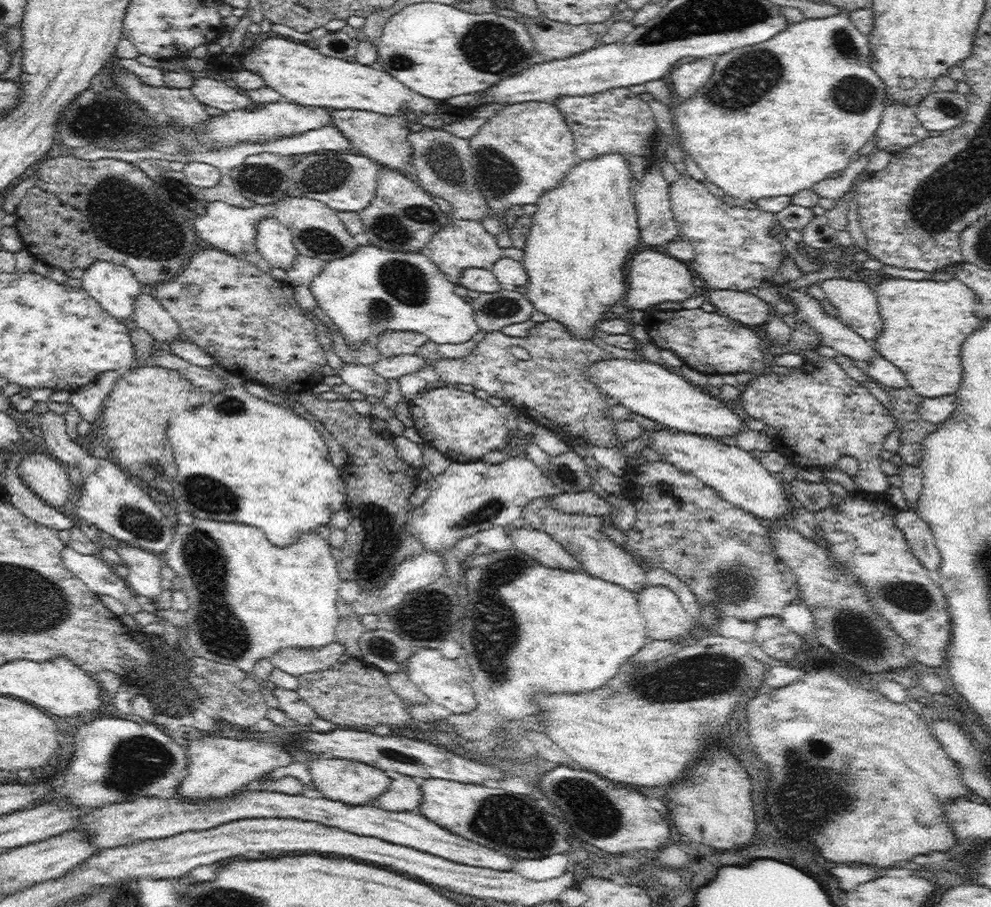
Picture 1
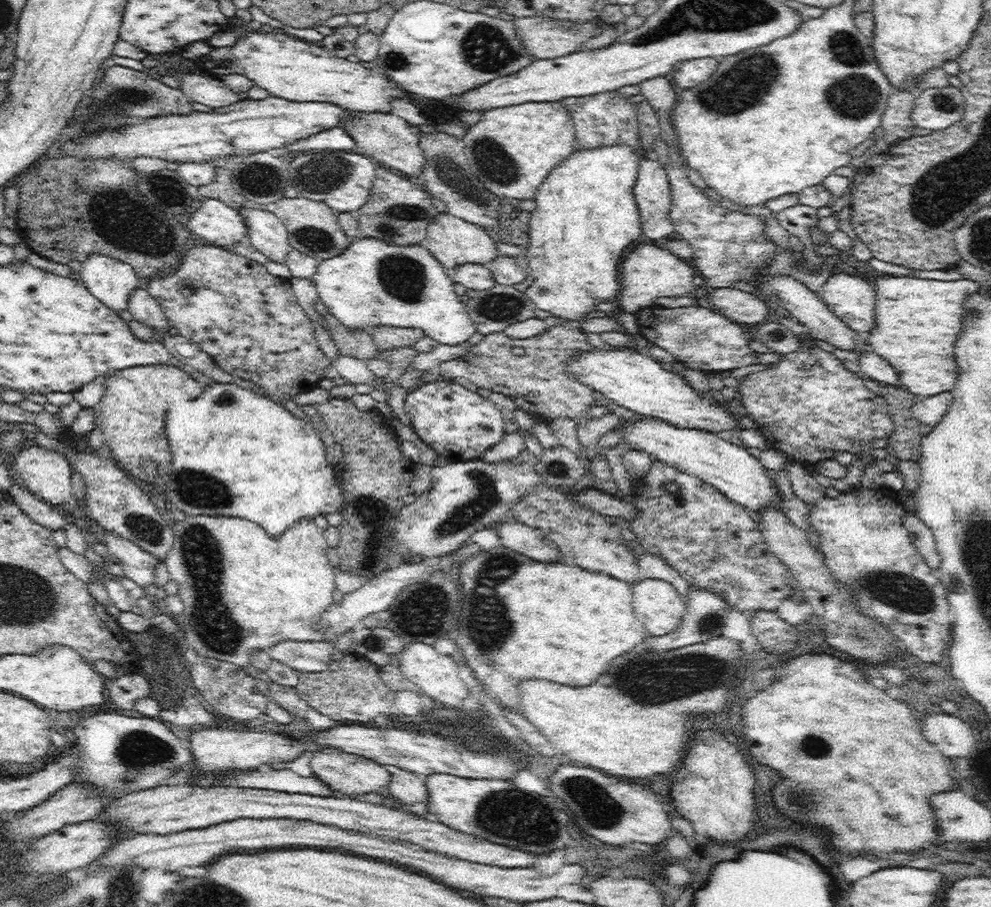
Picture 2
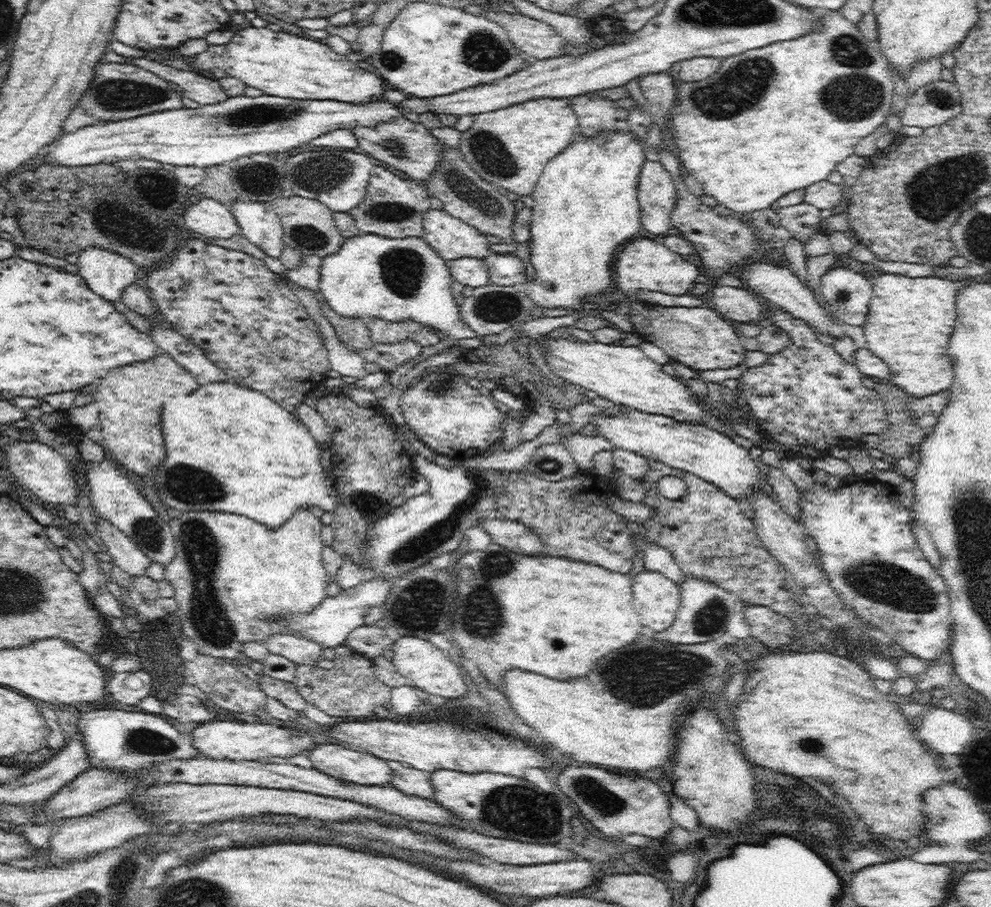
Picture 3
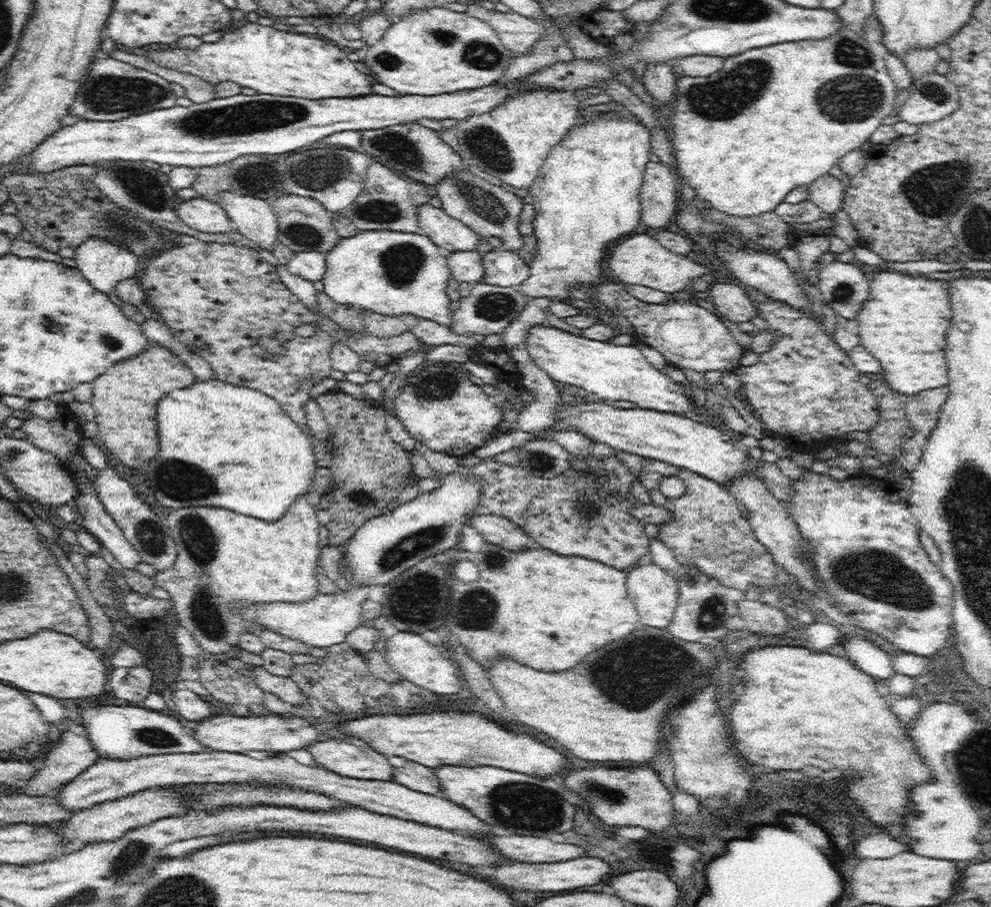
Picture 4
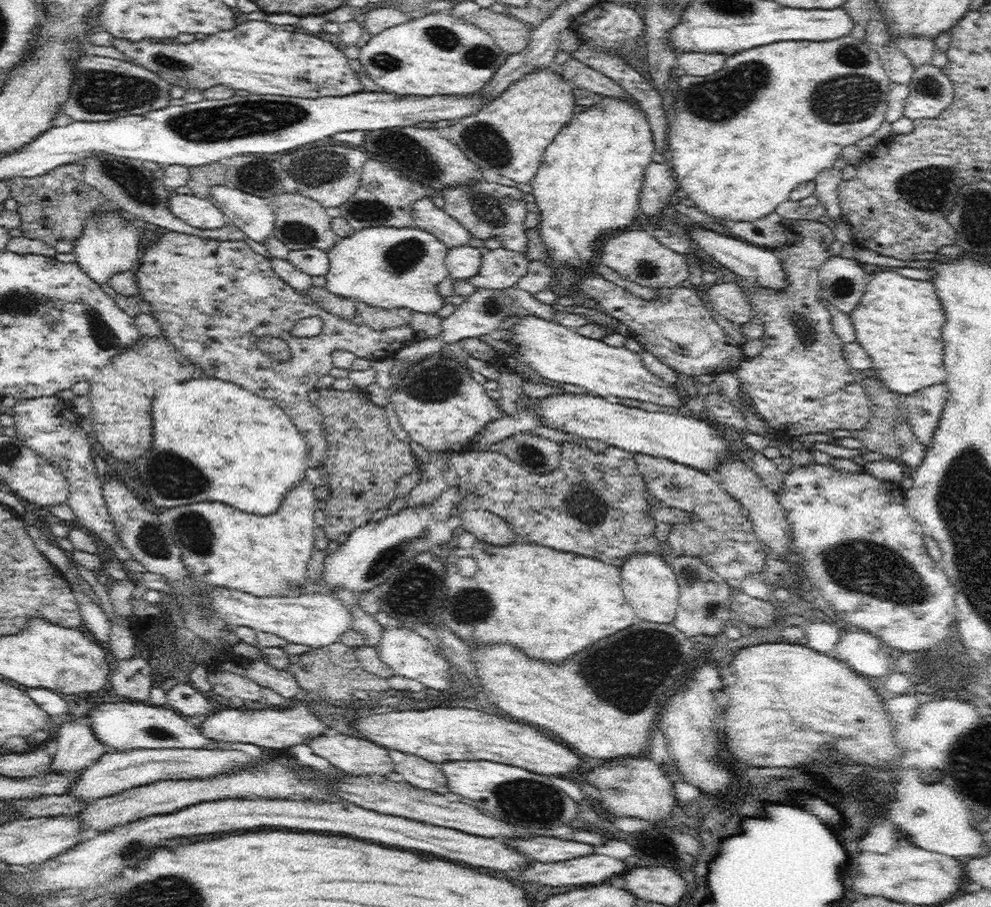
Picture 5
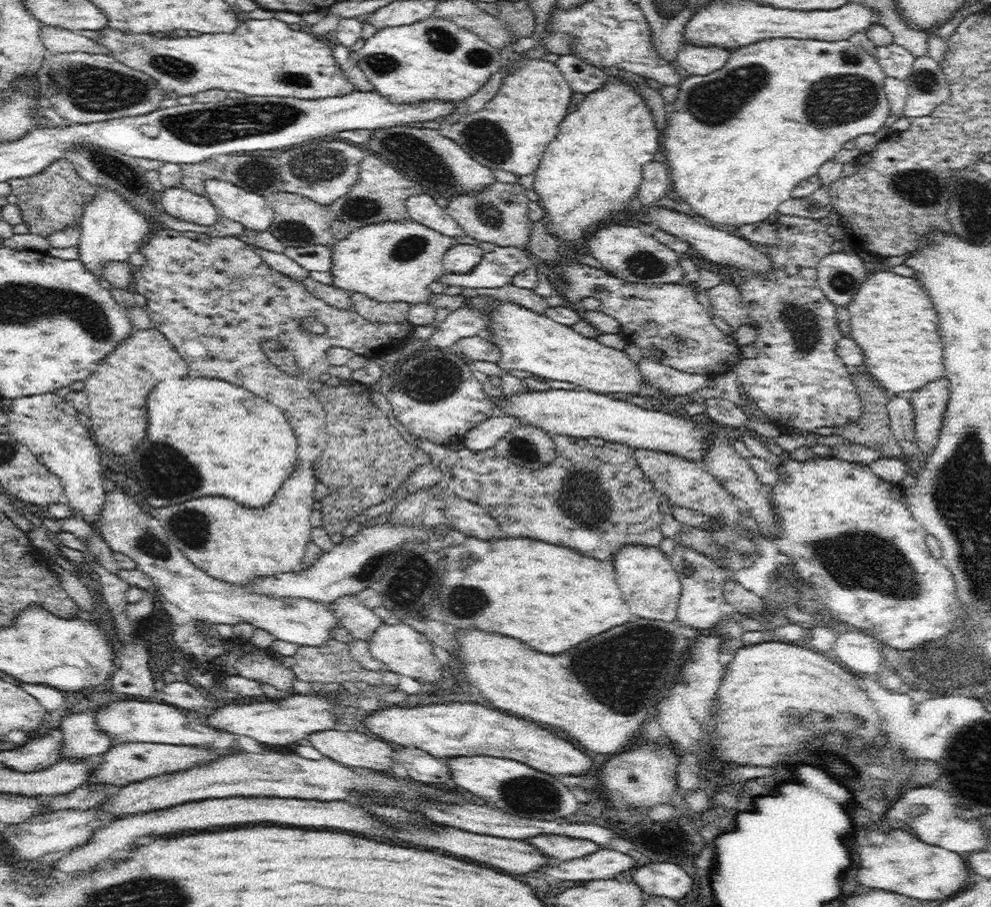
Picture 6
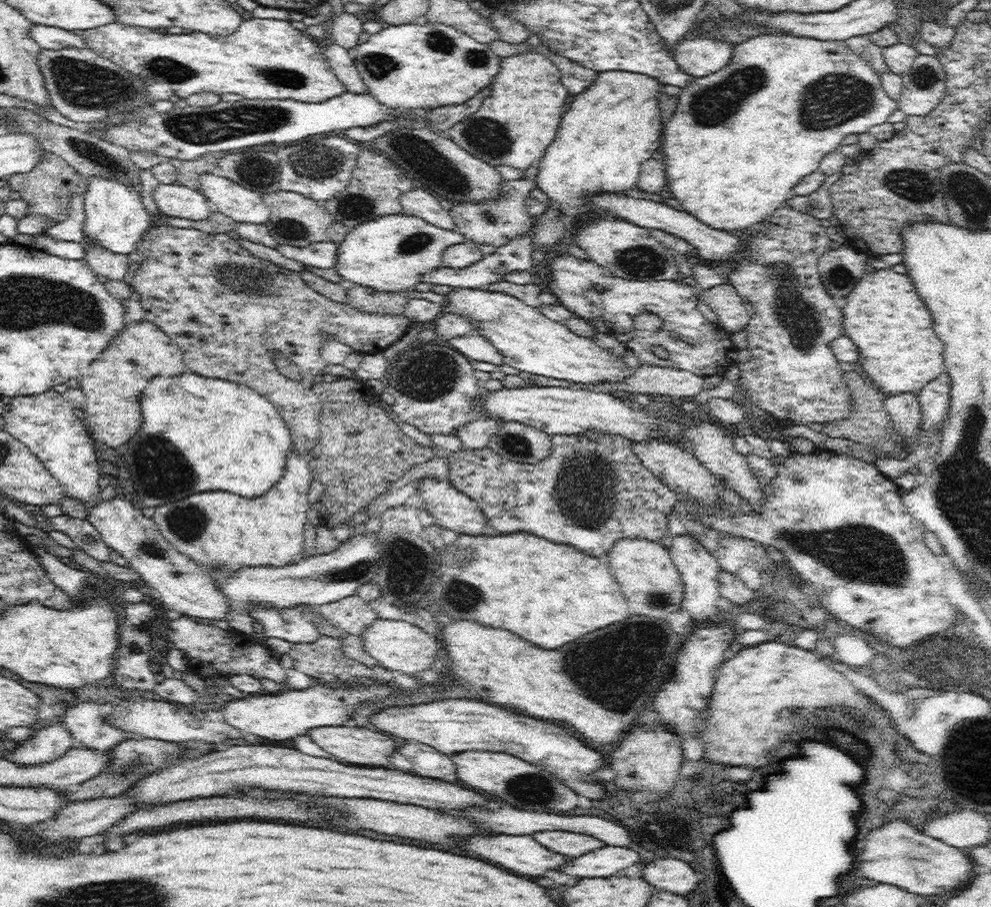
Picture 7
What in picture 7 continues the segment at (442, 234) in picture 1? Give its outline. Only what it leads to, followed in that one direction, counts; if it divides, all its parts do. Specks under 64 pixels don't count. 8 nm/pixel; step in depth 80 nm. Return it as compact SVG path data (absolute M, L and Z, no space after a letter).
M415 185L412 190L399 196L405 215L414 215L426 222L446 230L456 230L454 219L449 211L440 205L440 199L426 191L422 186Z

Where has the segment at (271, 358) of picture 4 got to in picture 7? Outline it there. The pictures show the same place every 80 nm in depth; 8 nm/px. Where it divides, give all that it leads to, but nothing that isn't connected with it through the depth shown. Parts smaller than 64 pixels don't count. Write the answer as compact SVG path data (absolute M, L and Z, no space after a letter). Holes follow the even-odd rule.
M161 225L157 227L151 227L148 229L142 237L142 240L138 242L134 251L142 252L146 258L137 264L137 270L134 274L133 281L131 282L134 292L139 294L139 303L145 313L145 319L152 321L158 325L171 339L180 347L180 353L184 359L183 372L196 373L208 378L220 378L226 379L232 382L245 384L252 388L252 390L258 392L258 394L274 404L277 411L281 414L282 420L287 424L289 433L291 434L292 450L298 451L300 455L306 457L306 454L311 453L311 450L317 445L319 439L319 426L322 414L322 405L317 397L317 394L311 389L312 378L314 375L319 374L325 365L322 355L320 354L321 342L324 337L334 337L342 341L342 344L346 344L352 348L356 353L365 354L378 354L383 353L384 349L390 346L393 342L400 339L406 332L410 331L414 327L414 322L405 315L405 313L382 314L382 313L368 313L366 311L360 311L353 306L350 306L347 302L341 303L326 297L318 293L318 291L312 290L306 284L306 281L301 278L301 274L298 272L292 272L292 270L286 270L286 268L280 268L271 261L258 258L258 256L252 255L247 249L244 249L238 239L228 236L226 233L210 234L206 231L198 229L181 229L174 228L170 225ZM273 351L279 351L285 357L290 358L298 368L300 368L302 379L295 381L282 375L276 365L274 365L274 353Z

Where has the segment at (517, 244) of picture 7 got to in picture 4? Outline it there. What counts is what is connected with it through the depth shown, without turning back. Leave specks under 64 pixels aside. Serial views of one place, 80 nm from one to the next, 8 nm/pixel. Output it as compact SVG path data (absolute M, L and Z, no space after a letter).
M499 248L483 255L484 278L481 282L498 287L520 286L530 276L529 266L517 251Z

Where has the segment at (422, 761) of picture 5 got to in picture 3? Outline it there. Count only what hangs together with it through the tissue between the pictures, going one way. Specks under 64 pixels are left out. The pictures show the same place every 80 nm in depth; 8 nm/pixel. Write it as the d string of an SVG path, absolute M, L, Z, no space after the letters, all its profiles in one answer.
M387 760L392 769L391 784L408 795L418 795L420 798L434 798L434 785L430 781L431 773L406 766L402 762Z

